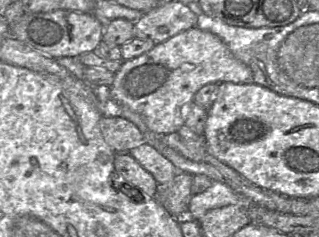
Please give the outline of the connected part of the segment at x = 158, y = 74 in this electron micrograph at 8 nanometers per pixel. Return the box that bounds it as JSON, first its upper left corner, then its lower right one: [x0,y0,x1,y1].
[108,26,253,136]

